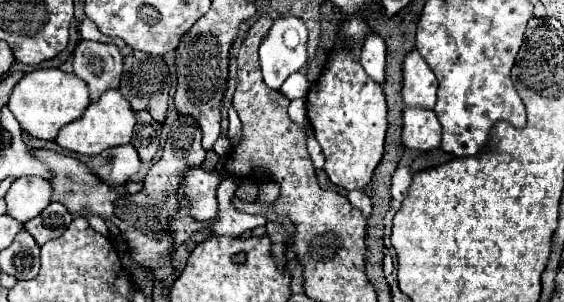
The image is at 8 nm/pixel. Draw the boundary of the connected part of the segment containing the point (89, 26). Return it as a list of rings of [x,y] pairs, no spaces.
[[[84,16],[84,20],[82,20],[82,24],[80,24],[80,34],[82,34],[82,38],[86,38],[86,40],[96,40],[96,42],[112,42],[112,38],[110,36],[104,36],[104,34],[100,34],[100,30],[96,28],[96,24],[88,18],[88,16]]]

